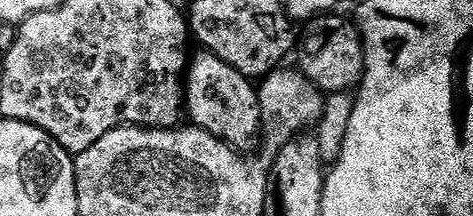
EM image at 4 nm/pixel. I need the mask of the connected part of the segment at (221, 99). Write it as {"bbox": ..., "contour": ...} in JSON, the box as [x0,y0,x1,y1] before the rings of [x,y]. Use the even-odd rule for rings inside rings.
{"bbox":[184,54,264,144],"contour":[[[206,54],[203,57],[202,65],[191,67],[188,72],[191,80],[184,90],[188,112],[190,108],[195,122],[222,140],[231,140],[234,144],[252,143],[264,124],[259,89],[250,85],[253,84],[251,77],[229,68],[217,56]]]}

